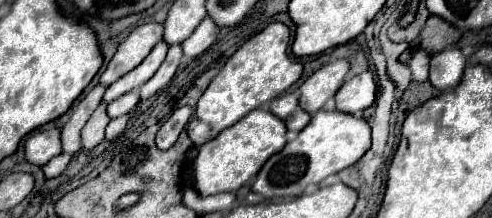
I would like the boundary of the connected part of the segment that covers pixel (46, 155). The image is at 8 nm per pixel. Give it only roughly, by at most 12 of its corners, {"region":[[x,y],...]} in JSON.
{"region":[[60,128],[34,132],[26,160],[44,166],[62,154]]}

